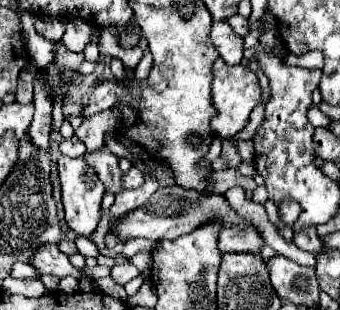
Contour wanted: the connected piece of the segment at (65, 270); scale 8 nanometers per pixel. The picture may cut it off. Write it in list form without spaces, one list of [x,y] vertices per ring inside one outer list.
[[[48,245],[48,247],[40,247],[40,251],[36,253],[36,259],[32,259],[32,265],[42,273],[50,273],[56,277],[66,277],[72,275],[76,279],[80,279],[82,269],[76,269],[70,261],[68,255],[64,255],[58,245]]]

